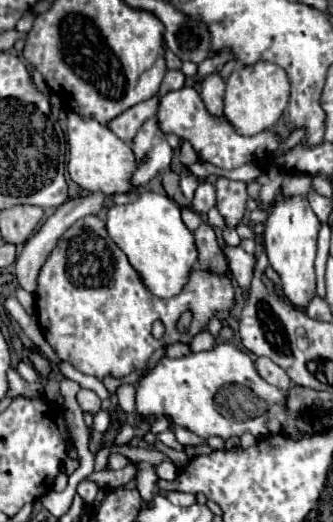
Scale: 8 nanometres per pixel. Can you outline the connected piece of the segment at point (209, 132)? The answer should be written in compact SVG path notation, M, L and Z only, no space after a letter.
M183 86L181 90L171 90L171 92L167 92L165 96L159 96L157 124L159 124L159 130L161 130L163 134L177 134L179 138L189 140L189 142L193 144L195 152L199 154L199 158L201 158L203 162L209 162L209 164L217 166L219 170L239 168L239 166L247 164L253 156L255 156L257 160L265 160L267 152L277 150L277 146L279 146L279 136L275 136L275 134L271 134L271 132L261 132L261 134L255 134L255 136L245 138L245 136L239 136L239 134L229 126L227 120L215 120L215 118L207 112L207 108L205 108L205 104L203 104L199 92L197 92L195 88L191 88L191 86Z

